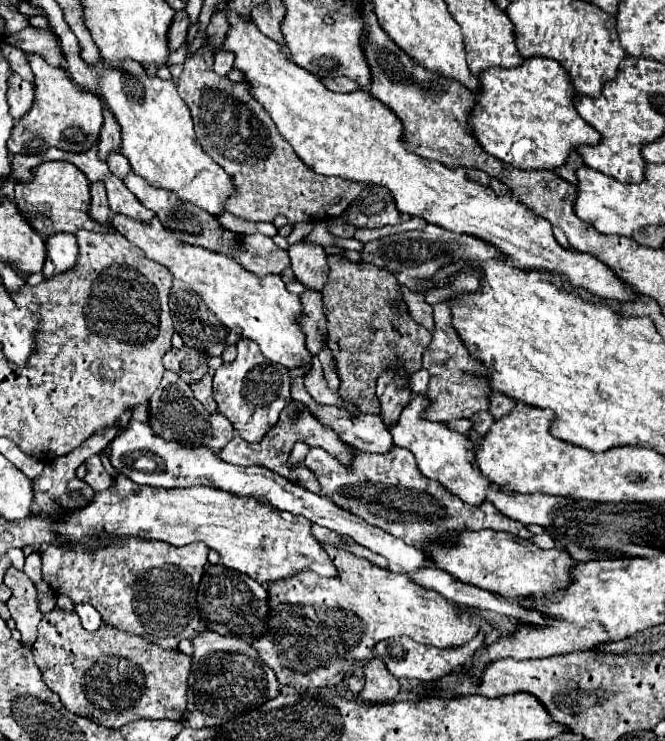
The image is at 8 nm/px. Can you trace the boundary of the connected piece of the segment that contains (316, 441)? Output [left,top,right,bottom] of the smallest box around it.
[218,402,354,496]

